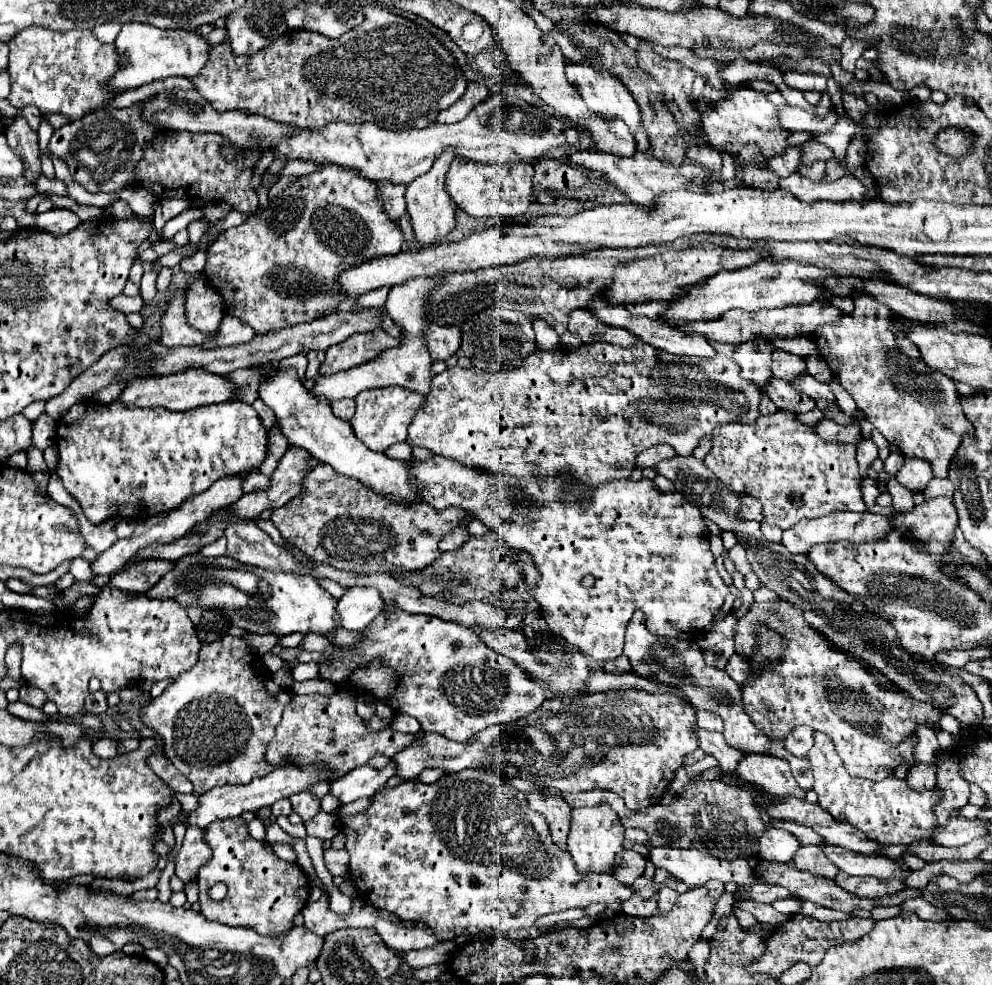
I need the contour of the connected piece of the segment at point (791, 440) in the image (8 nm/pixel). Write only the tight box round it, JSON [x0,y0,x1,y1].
[704,409,864,529]

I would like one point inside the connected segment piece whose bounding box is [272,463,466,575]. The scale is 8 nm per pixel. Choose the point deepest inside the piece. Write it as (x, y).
(337, 520)

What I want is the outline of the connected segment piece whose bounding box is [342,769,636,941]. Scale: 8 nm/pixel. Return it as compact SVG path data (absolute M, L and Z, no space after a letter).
M464 769L464 771L458 771L458 773L448 773L442 779L438 779L436 783L430 783L430 785L424 785L420 781L406 781L398 787L382 789L372 797L370 805L362 813L356 813L352 817L342 819L342 833L346 835L346 851L350 855L350 879L354 881L360 897L366 899L368 903L372 903L376 909L386 909L386 911L394 913L398 919L424 923L426 927L430 927L444 941L452 939L452 937L456 941L456 937L460 937L460 935L474 937L474 935L484 933L484 931L506 933L510 929L532 927L536 923L536 919L540 919L544 915L574 909L574 907L586 907L586 905L598 903L598 901L602 901L602 903L626 901L636 891L630 883L620 883L610 875L598 875L598 873L580 875L574 861L572 861L572 857L570 857L570 853L558 849L554 845L554 841L550 841L550 831L548 831L548 825L546 825L546 819L540 813L534 813L528 807L526 795L520 793L500 773L486 771L486 769Z

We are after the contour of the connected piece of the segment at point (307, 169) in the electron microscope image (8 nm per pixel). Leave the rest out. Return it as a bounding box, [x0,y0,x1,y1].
[277,161,322,181]

